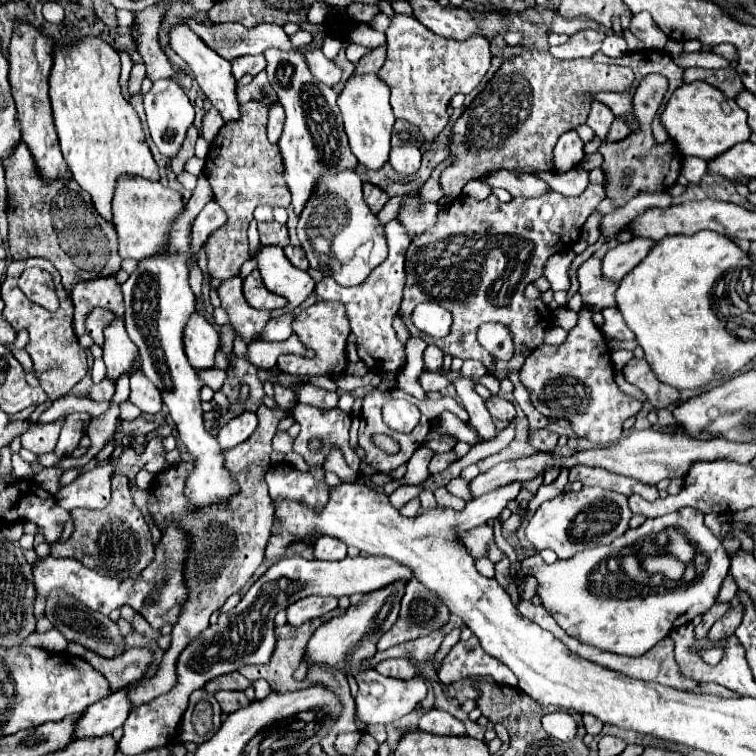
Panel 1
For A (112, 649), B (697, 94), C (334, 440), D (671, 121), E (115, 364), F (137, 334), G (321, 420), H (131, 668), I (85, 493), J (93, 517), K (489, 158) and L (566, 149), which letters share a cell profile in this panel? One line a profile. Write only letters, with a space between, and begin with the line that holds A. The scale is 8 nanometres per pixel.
A
B D
C G
E
F
H
I
J
K
L

